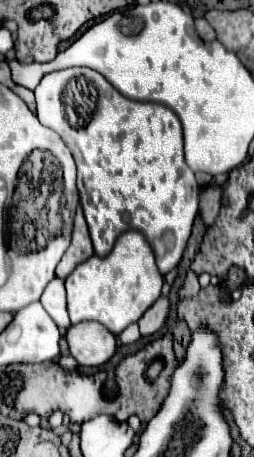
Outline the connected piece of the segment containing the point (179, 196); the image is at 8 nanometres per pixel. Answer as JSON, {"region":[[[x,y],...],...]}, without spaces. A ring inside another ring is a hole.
{"region":[[[72,67],[72,69],[62,69],[48,73],[40,85],[36,87],[36,115],[38,119],[54,129],[62,141],[68,145],[68,149],[74,155],[74,161],[78,165],[78,191],[80,191],[80,205],[90,229],[94,253],[100,257],[106,257],[106,253],[112,251],[112,245],[116,237],[128,229],[140,231],[146,241],[150,243],[154,255],[156,255],[156,265],[158,271],[172,271],[178,267],[182,253],[186,249],[194,217],[198,213],[198,195],[190,195],[196,187],[190,187],[190,169],[184,161],[184,149],[182,149],[182,125],[172,109],[160,103],[140,103],[140,101],[130,101],[122,97],[98,71],[86,69],[86,67]],[[78,77],[88,79],[94,83],[94,89],[98,93],[96,109],[92,111],[92,117],[86,127],[72,127],[66,119],[64,111],[64,89],[70,79]]]}

